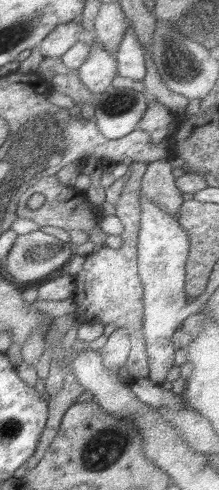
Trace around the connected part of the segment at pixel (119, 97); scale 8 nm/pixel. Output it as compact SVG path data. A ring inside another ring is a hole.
M114 88L96 96L94 122L106 140L118 140L138 130L138 122L148 110L148 96L132 88Z

